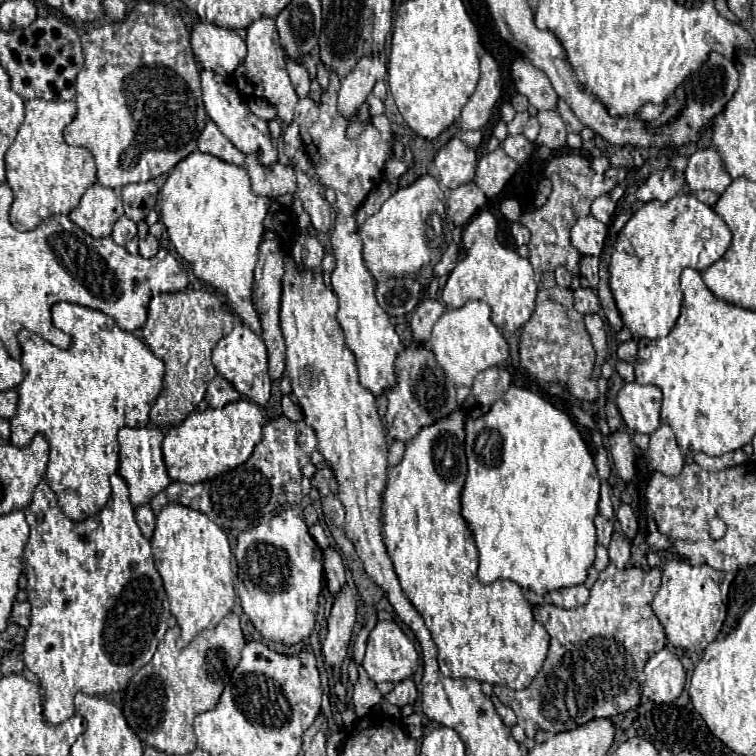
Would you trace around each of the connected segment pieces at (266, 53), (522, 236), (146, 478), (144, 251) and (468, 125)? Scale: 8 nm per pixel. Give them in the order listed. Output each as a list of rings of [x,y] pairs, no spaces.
[[[263,17],[247,27],[247,55],[243,61],[245,77],[239,79],[239,89],[253,97],[267,99],[275,109],[283,123],[293,121],[293,107],[297,105],[297,93],[289,81],[289,75],[285,71],[285,49],[279,41],[275,19]]]
[[[513,223],[511,225],[511,233],[517,246],[529,243],[529,229],[527,229],[527,227],[523,227],[521,223]]]
[[[123,427],[123,429],[119,429],[117,437],[119,437],[119,445],[121,445],[119,475],[127,481],[133,507],[145,505],[151,501],[153,495],[157,495],[171,483],[165,461],[163,461],[163,453],[161,453],[161,443],[163,443],[165,433],[157,427]]]
[[[147,235],[145,239],[139,241],[139,253],[143,257],[153,257],[157,253],[157,249],[159,249],[159,241],[155,237],[151,237],[151,235]]]
[[[485,53],[481,57],[481,79],[477,83],[477,89],[461,111],[461,131],[485,127],[499,97],[501,97],[499,65],[489,53]]]

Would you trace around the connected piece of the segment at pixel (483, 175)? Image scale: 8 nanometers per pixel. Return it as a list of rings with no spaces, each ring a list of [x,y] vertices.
[[[495,149],[479,159],[475,183],[487,197],[495,197],[505,187],[505,183],[515,175],[517,167],[519,165],[503,149]]]

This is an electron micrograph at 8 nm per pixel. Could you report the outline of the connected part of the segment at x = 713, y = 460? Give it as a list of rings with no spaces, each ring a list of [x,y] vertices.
[[[697,453],[693,459],[697,461],[697,465],[701,465],[701,467],[707,469],[707,471],[719,471],[719,469],[725,469],[725,467],[731,467],[731,465],[733,465],[733,455],[709,457],[709,455],[705,455],[705,453]]]

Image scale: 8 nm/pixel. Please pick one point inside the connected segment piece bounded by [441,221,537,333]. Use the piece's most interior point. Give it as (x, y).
(498, 275)

